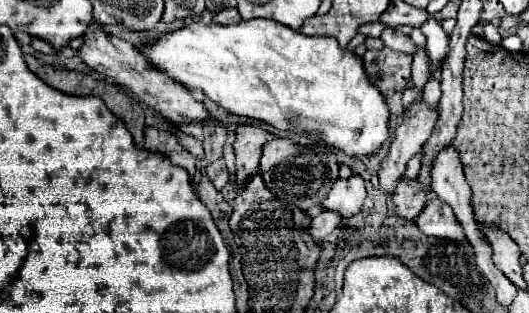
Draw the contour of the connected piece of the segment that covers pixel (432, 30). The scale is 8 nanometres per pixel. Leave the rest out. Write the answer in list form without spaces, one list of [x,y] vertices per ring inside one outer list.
[[[429,16],[419,28],[427,38],[425,50],[427,50],[427,56],[429,56],[431,78],[439,78],[439,72],[443,70],[445,58],[449,54],[449,34],[441,28],[441,22],[435,20],[433,16]]]

